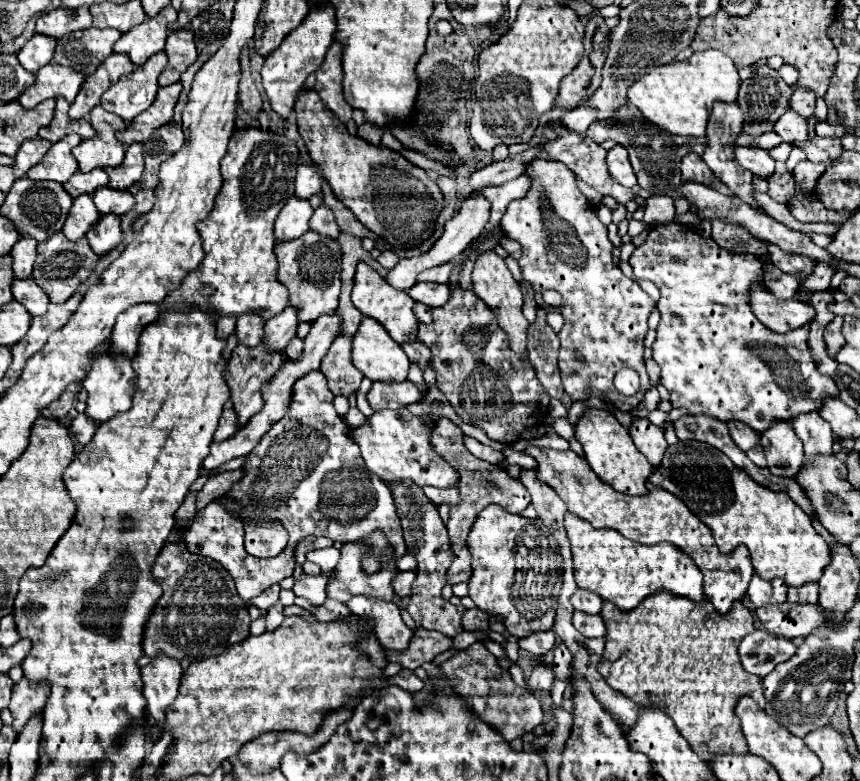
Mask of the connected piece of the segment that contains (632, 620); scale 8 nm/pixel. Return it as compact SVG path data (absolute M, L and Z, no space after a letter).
M658 592L656 596L648 596L640 608L632 612L616 612L612 604L604 602L600 616L606 624L606 646L602 660L598 664L598 672L608 682L608 686L626 698L634 700L640 708L660 708L666 712L690 748L704 762L712 762L712 754L746 754L748 746L740 728L740 720L734 714L734 708L742 696L750 696L760 708L764 708L766 700L760 688L758 676L752 676L740 668L738 644L740 640L756 630L754 618L748 608L740 602L722 616L712 604L706 600L702 604L692 604L692 600L684 600L680 596L668 596L668 592Z

